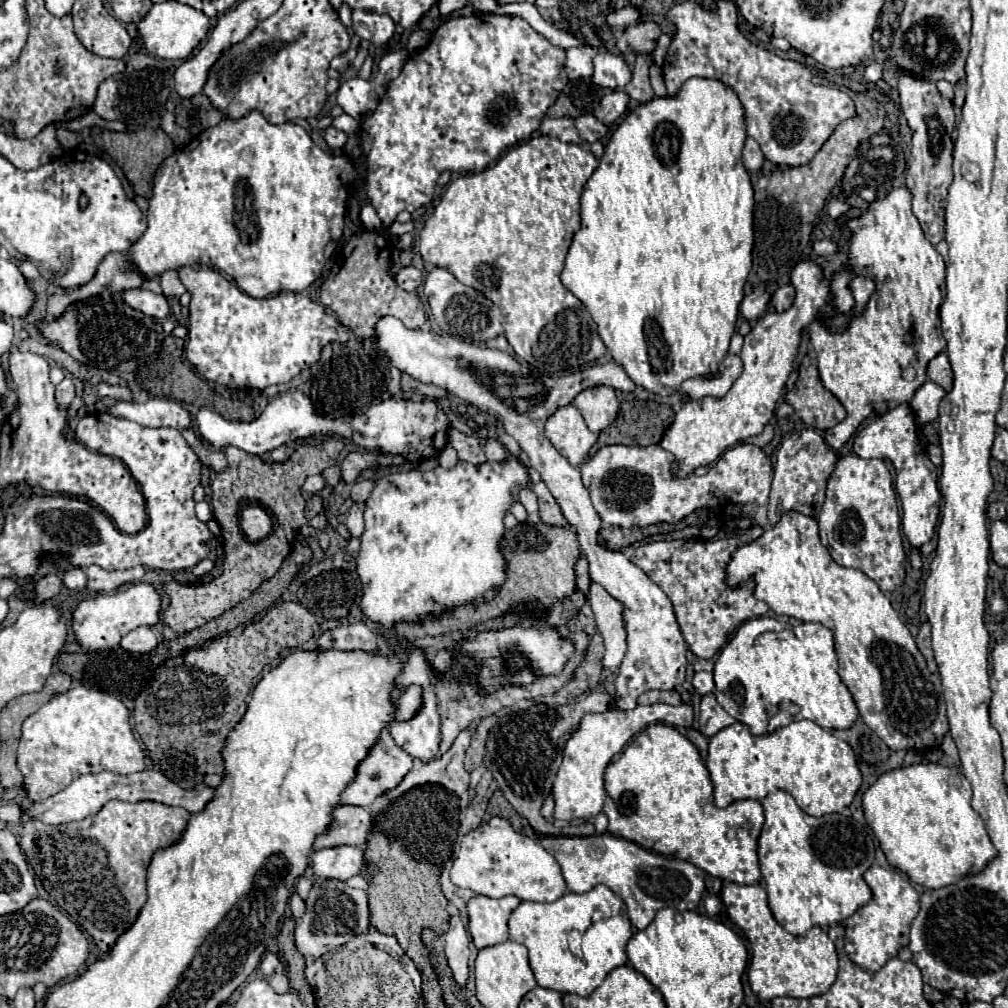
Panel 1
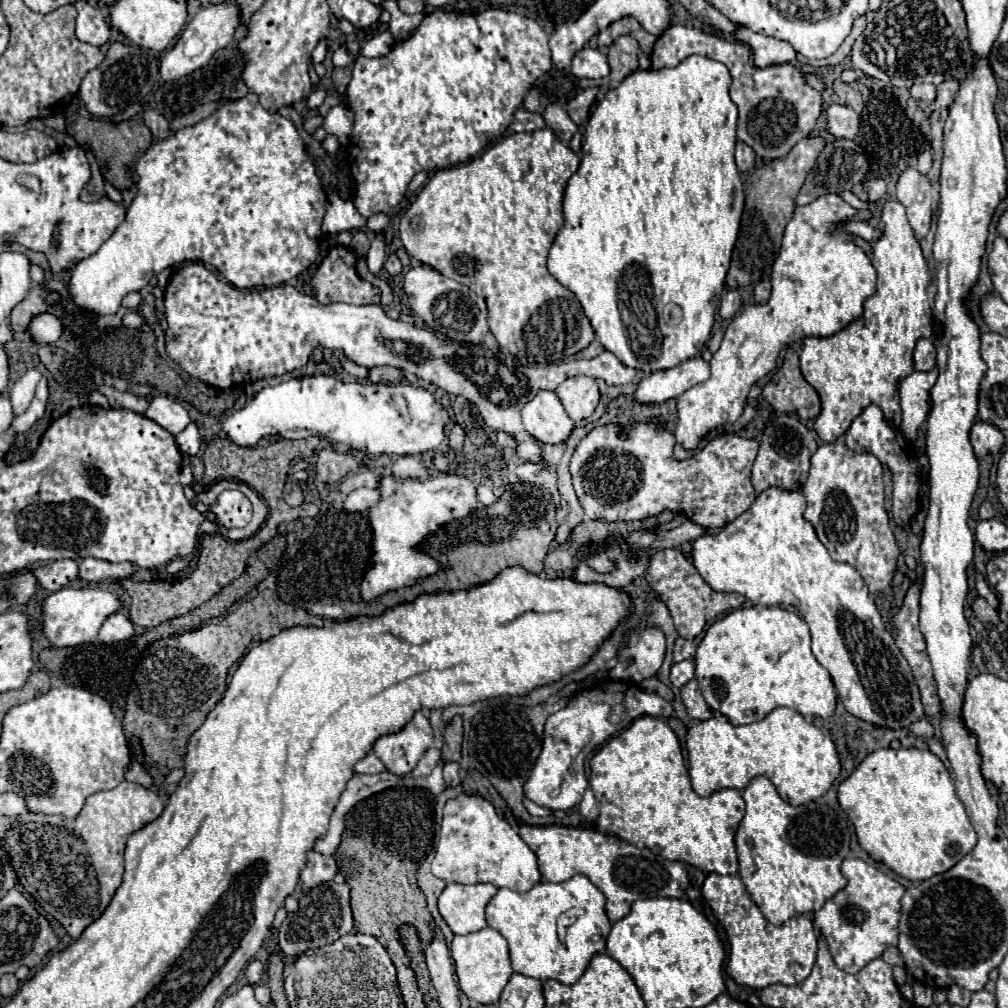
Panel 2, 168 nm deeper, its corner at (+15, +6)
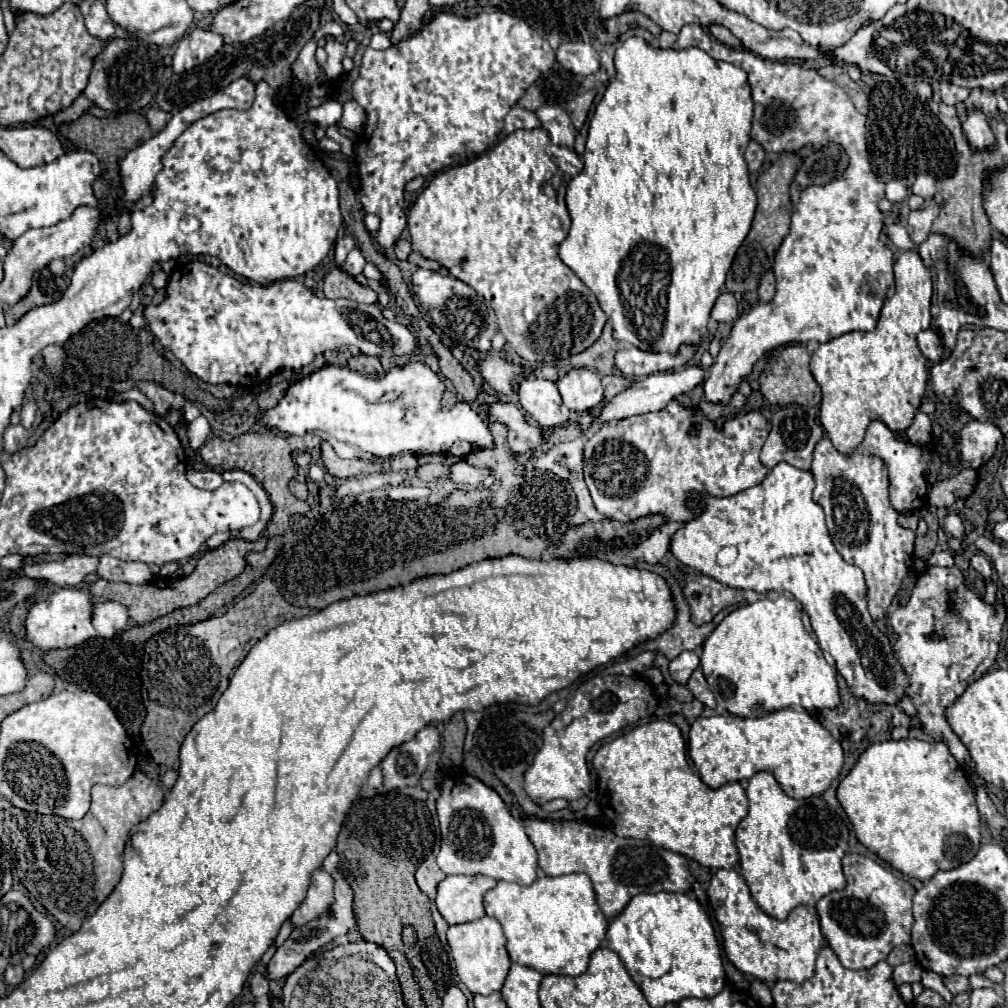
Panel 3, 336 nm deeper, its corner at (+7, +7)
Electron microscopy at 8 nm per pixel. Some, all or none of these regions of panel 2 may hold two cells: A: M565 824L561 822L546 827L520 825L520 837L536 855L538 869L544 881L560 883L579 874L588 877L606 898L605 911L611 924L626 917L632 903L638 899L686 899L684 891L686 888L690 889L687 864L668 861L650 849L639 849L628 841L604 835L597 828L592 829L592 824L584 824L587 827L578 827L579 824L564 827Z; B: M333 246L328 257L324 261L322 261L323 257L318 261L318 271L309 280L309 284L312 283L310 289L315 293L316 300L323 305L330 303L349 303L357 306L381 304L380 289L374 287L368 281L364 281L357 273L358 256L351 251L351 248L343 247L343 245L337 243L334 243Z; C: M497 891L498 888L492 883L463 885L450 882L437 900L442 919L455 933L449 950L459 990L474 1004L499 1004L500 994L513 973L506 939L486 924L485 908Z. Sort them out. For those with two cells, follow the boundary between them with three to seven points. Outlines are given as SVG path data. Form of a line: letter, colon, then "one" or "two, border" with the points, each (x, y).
A: one
B: one
C: two, border (486, 926), (474, 932), (455, 934)

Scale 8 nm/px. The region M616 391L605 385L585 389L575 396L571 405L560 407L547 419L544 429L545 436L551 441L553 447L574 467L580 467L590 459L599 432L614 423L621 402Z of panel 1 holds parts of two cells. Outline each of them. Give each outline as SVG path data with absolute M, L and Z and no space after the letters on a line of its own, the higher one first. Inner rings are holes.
M605 385L590 387L575 396L573 405L581 412L587 427L595 434L612 425L620 410L615 389Z
M573 404L560 407L547 419L545 436L574 467L590 459L598 434L587 427L581 412Z

